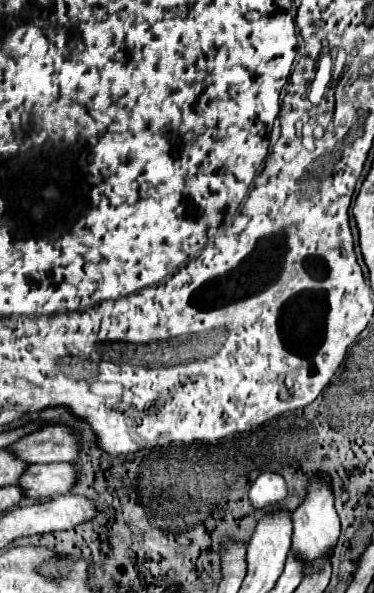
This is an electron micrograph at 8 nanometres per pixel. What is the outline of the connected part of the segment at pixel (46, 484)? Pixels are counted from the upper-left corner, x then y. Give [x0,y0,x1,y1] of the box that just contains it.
[20,462,80,496]

